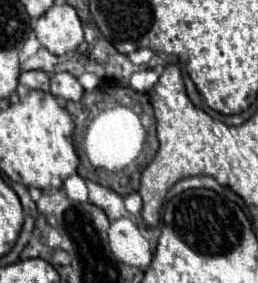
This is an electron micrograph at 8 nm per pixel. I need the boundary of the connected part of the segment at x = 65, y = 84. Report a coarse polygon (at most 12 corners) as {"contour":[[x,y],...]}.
{"contour":[[54,73],[50,93],[66,101],[78,101],[84,93],[70,73]]}

